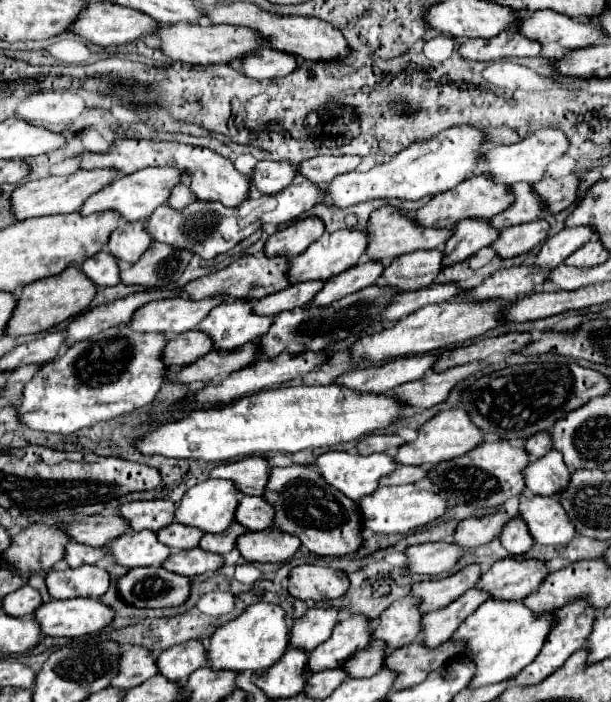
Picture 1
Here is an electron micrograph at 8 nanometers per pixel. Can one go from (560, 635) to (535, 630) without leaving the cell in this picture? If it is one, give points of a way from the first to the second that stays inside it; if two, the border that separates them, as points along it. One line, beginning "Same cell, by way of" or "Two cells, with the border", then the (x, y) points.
Two cells, with the border (525, 669), (526, 665), (534, 661), (542, 650), (544, 643), (546, 643), (551, 628), (555, 626), (557, 610)

